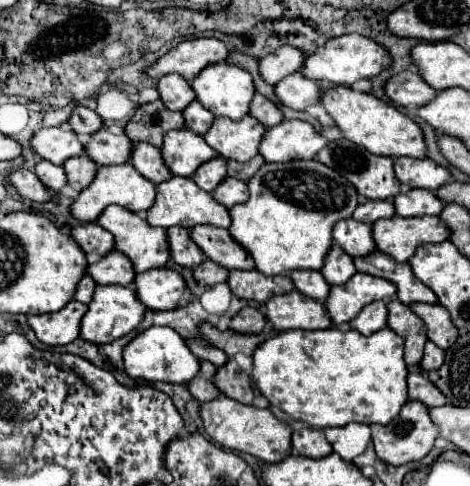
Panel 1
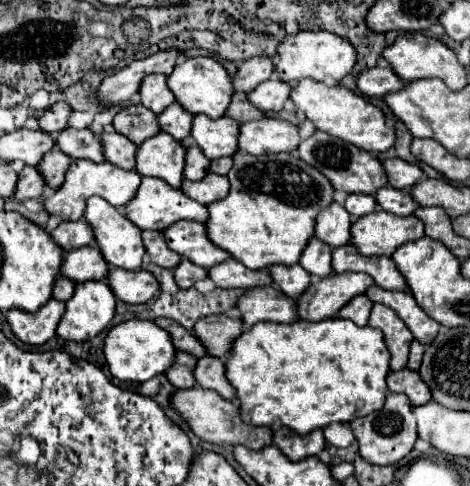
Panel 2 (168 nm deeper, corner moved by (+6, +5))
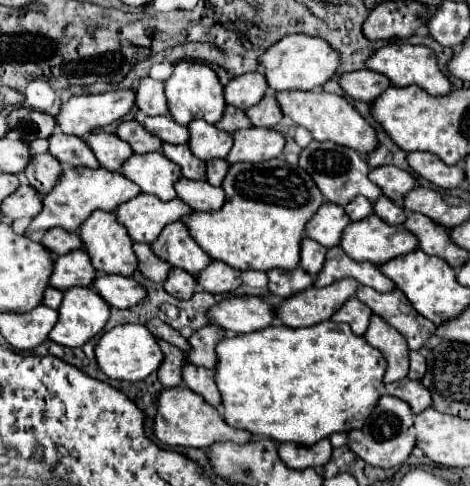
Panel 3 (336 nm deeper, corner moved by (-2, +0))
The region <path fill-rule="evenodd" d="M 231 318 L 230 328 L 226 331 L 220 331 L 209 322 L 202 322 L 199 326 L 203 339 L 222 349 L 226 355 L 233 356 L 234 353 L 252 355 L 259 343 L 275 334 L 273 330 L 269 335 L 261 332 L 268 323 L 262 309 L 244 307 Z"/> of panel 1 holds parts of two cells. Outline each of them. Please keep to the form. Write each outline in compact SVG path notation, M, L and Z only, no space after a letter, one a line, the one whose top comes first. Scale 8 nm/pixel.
M244 307L231 318L229 329L242 334L259 334L268 323L262 309L254 307Z
M202 322L199 326L199 330L203 333L203 339L209 341L210 344L222 349L226 355L233 356L234 353L245 353L246 355L252 355L254 348L265 339L272 337L275 331L271 333L263 334L260 332L256 335L235 333L234 330L227 329L226 331L220 331L216 326L212 326L209 322Z

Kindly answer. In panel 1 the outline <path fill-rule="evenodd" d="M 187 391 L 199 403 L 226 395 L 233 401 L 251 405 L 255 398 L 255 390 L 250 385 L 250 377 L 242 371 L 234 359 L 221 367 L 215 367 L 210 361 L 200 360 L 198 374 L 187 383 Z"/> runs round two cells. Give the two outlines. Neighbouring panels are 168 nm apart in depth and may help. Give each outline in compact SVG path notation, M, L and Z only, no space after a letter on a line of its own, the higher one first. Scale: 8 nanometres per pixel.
M234 359L226 362L225 365L216 368L212 377L212 383L222 395L226 395L233 401L251 405L255 398L255 390L250 385L250 377L246 371L242 371Z
M200 360L200 367L198 374L187 383L187 391L190 392L192 397L195 397L199 403L205 403L212 399L216 399L222 395L212 383L212 377L216 372L216 368L210 361Z

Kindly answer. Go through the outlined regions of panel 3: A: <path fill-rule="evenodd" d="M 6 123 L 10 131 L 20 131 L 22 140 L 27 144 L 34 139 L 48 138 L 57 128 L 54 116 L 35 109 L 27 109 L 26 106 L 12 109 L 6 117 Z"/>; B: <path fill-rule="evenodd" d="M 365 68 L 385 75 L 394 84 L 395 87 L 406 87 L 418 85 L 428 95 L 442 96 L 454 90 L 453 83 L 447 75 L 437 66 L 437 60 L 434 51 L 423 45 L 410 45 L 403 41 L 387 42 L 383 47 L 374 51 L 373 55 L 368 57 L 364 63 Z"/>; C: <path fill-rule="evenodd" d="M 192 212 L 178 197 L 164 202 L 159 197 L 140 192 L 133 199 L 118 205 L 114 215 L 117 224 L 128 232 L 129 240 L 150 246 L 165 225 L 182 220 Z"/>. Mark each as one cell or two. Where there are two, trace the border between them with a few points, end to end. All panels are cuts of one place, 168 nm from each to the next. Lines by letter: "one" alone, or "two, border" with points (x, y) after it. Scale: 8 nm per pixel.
A: one
B: one
C: one

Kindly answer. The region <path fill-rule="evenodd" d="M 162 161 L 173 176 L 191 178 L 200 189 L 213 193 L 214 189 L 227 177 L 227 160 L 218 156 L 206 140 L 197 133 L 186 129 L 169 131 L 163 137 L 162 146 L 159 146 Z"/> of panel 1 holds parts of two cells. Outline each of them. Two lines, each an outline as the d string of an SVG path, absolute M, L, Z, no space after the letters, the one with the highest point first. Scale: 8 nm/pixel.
M184 128L166 133L159 151L173 176L187 178L192 178L199 165L218 157L202 136Z
M221 156L205 161L193 173L192 180L200 189L213 193L214 189L227 177L227 160Z

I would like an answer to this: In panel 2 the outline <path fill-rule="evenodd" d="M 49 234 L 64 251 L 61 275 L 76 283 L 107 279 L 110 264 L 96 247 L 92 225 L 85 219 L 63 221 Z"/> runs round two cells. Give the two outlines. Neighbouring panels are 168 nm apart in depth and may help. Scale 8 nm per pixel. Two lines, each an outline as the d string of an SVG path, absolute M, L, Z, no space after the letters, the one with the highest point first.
M85 219L78 221L63 221L50 233L56 244L63 248L64 252L76 250L83 246L95 245L95 236L92 225Z
M96 245L64 252L63 259L61 275L67 276L76 283L106 280L111 269Z

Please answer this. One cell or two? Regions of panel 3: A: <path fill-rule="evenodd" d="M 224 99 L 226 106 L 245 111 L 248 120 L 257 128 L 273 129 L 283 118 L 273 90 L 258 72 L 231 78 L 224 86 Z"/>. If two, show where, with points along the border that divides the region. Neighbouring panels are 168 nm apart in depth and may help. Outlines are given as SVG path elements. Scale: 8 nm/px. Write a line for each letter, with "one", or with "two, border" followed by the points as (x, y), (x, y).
A: two, border (270, 89), (257, 102), (245, 111)

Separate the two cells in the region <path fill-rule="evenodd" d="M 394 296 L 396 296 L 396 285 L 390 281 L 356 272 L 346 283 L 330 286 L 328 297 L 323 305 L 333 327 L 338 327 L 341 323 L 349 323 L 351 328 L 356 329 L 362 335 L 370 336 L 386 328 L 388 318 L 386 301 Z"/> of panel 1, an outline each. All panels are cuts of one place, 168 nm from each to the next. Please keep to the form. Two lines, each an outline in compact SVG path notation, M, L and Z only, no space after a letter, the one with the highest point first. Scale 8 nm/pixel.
M356 272L346 283L330 286L323 305L333 327L338 327L354 319L365 305L378 300L387 301L394 296L396 285L390 281Z
M378 300L365 305L360 313L349 321L350 327L362 333L362 335L370 336L380 329L386 328L386 319L388 318L387 302Z

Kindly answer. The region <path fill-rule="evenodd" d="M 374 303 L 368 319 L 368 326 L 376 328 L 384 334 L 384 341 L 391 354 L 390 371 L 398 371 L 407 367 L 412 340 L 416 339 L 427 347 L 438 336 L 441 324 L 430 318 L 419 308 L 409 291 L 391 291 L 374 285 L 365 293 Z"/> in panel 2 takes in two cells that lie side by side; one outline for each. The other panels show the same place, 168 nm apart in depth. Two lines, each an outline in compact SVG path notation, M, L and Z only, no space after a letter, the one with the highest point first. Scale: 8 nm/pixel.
M374 285L365 293L372 302L386 305L400 316L403 324L406 324L414 339L427 347L438 336L441 324L430 318L419 308L419 304L413 299L409 291L391 291Z
M374 303L368 319L368 326L376 328L384 334L384 341L391 354L390 371L398 371L407 367L410 346L414 335L403 324L400 316L392 308Z

